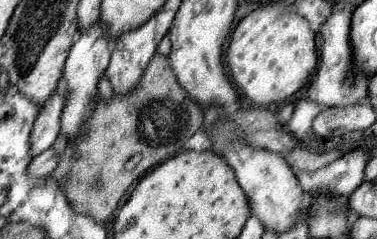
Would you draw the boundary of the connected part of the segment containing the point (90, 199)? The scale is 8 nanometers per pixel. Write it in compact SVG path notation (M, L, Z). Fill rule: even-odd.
M156 51L136 91L122 97L116 97L114 93L110 101L96 99L96 111L92 119L86 123L78 139L68 141L56 169L51 173L52 179L63 188L64 195L67 195L78 215L90 215L100 223L107 223L118 207L120 199L126 195L130 186L134 185L134 181L138 181L159 163L182 152L188 139L204 126L202 121L203 108L198 107L192 99L188 99L186 91L180 87L176 79L169 57L164 57Z

